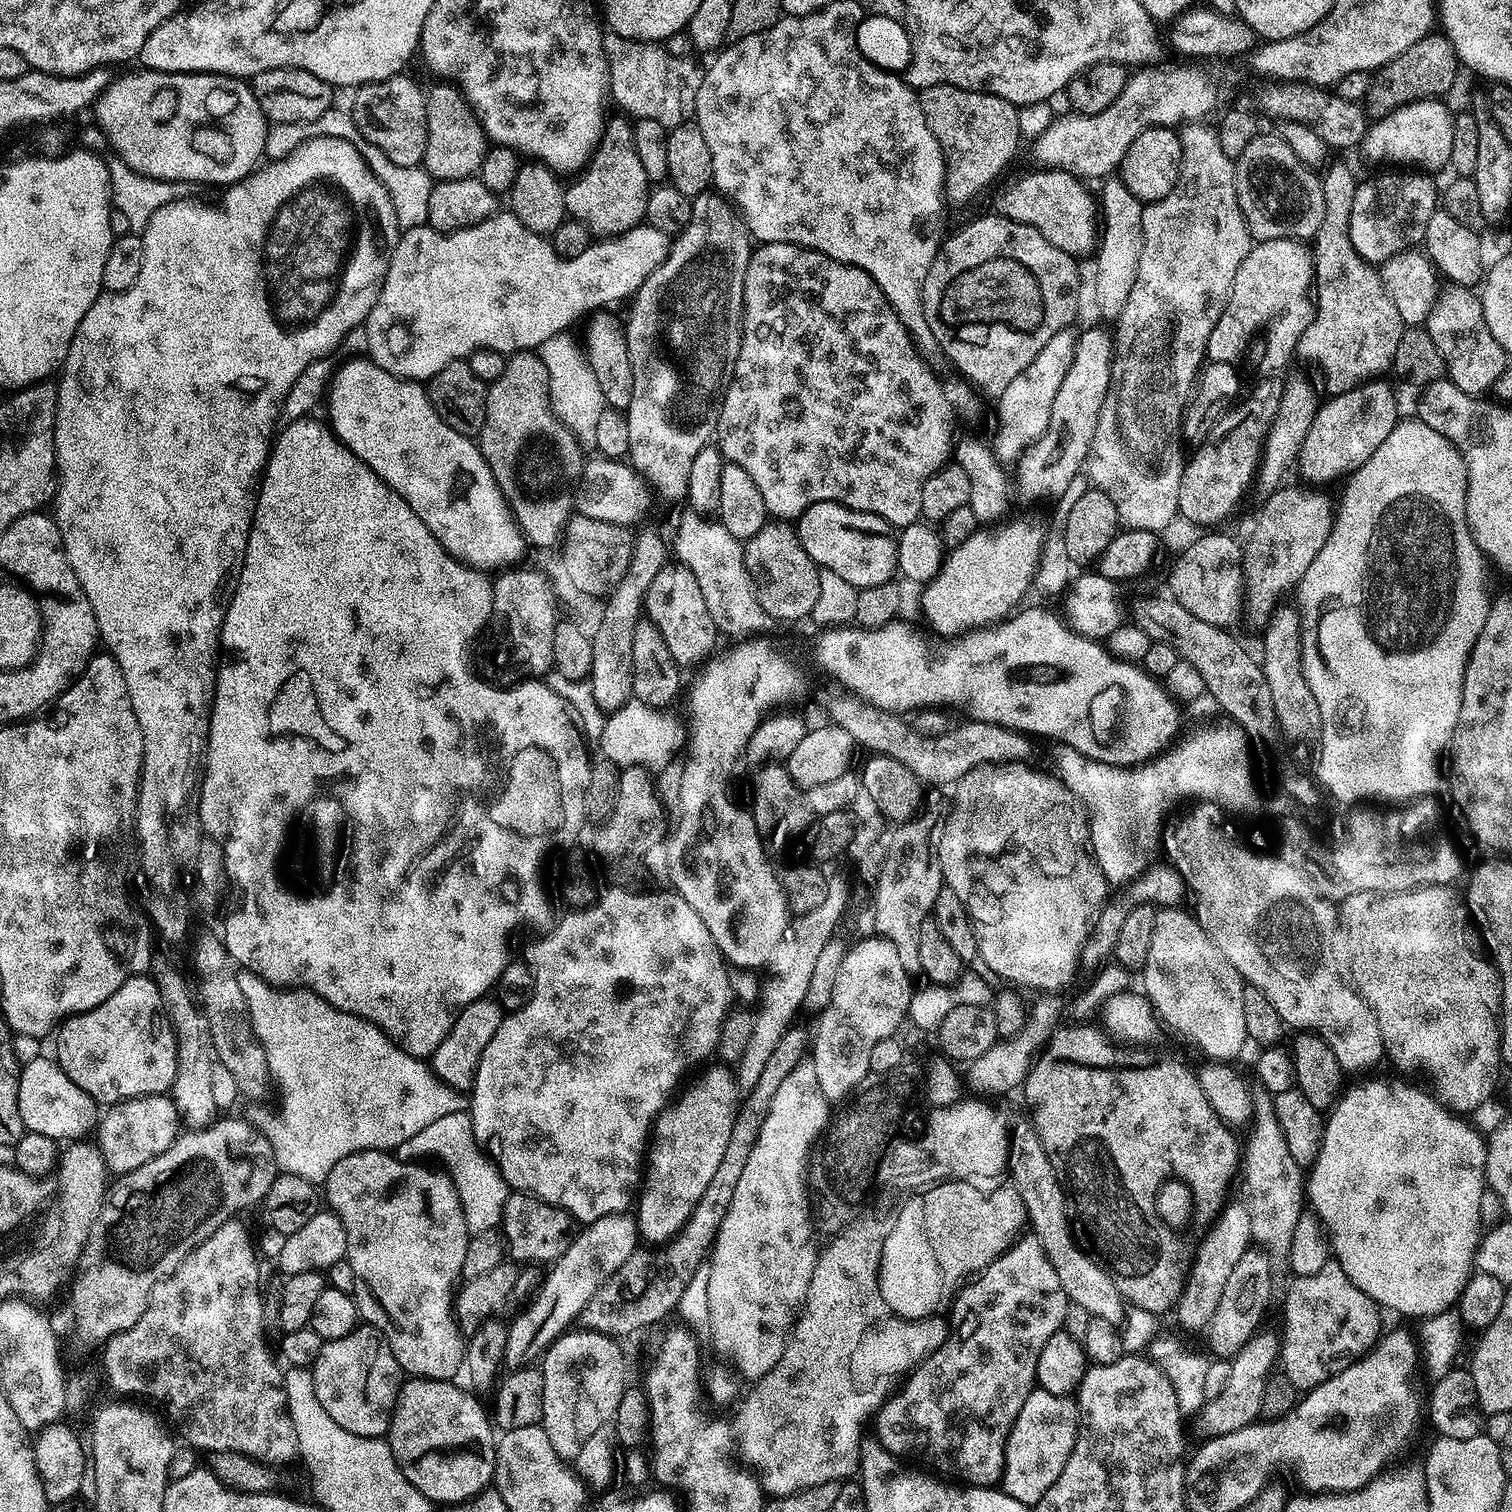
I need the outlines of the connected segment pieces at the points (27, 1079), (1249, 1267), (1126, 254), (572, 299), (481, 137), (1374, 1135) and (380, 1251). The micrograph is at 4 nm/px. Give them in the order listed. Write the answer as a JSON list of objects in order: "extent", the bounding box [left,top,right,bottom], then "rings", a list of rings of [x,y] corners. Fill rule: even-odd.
[{"extent":[18,1054,98,1142],"rings":[[[41,1054],[34,1062],[21,1067],[20,1081],[18,1082],[18,1114],[22,1114],[22,1122],[27,1131],[34,1134],[46,1134],[46,1138],[57,1142],[79,1141],[81,1138],[87,1137],[84,1135],[91,1128],[93,1131],[98,1124],[96,1101],[89,1098],[78,1086],[74,1086],[74,1082],[70,1082],[70,1078],[66,1078],[66,1074],[60,1069],[55,1059],[48,1057],[47,1060],[47,1055],[44,1054]]]},{"extent":[1206,1246,1274,1358],"rings":[[[1249,1246],[1246,1254],[1238,1258],[1238,1266],[1234,1266],[1230,1278],[1226,1278],[1226,1290],[1222,1290],[1222,1302],[1218,1302],[1218,1310],[1212,1323],[1206,1328],[1213,1357],[1231,1358],[1238,1355],[1249,1338],[1256,1335],[1261,1327],[1260,1319],[1268,1308],[1268,1295],[1272,1292],[1272,1267],[1274,1267],[1272,1257],[1259,1246]]]},{"extent":[1096,185,1144,318],"rings":[[[1127,185],[1122,188],[1099,189],[1098,208],[1102,213],[1102,231],[1098,236],[1096,256],[1096,304],[1104,316],[1118,318],[1130,298],[1134,278],[1138,278],[1138,258],[1142,258],[1142,210],[1144,204],[1130,192]]]},{"extent":[362,210,669,382],"rings":[[[508,210],[497,211],[489,220],[457,232],[436,232],[427,226],[409,228],[397,239],[378,302],[374,302],[362,328],[368,335],[367,355],[392,376],[427,382],[438,370],[456,360],[467,361],[480,349],[505,354],[539,350],[546,338],[569,331],[583,312],[592,314],[635,296],[642,282],[662,266],[669,247],[669,233],[642,222],[617,236],[597,239],[578,258],[567,260]]]},{"extent":[423,82,490,181],"rings":[[[436,82],[426,95],[426,154],[423,167],[432,175],[433,181],[457,180],[476,176],[482,166],[484,153],[490,141],[484,134],[484,127],[476,117],[476,111],[468,103],[467,97],[452,82]]]},{"extent":[1306,1080,1488,1318],"rings":[[[1364,1080],[1353,1088],[1345,1087],[1327,1113],[1318,1158],[1306,1172],[1307,1203],[1310,1206],[1312,1203],[1311,1211],[1322,1225],[1331,1255],[1335,1263],[1342,1266],[1346,1278],[1350,1278],[1350,1282],[1365,1292],[1375,1304],[1379,1304],[1381,1309],[1388,1311],[1389,1308],[1392,1312],[1401,1312],[1404,1316],[1420,1316],[1419,1318],[1449,1311],[1455,1305],[1452,1303],[1455,1300],[1457,1303],[1463,1297],[1464,1288],[1473,1275],[1476,1248],[1482,1239],[1480,1207],[1484,1204],[1484,1192],[1486,1196],[1484,1171],[1488,1154],[1485,1137],[1463,1115],[1453,1112],[1431,1091],[1428,1092],[1423,1092],[1418,1085],[1407,1084],[1404,1080]]]},{"extent":[322,1150,470,1381],"rings":[[[378,1150],[355,1152],[346,1158],[342,1158],[342,1162],[338,1162],[334,1165],[328,1177],[324,1179],[322,1192],[326,1197],[327,1207],[335,1212],[338,1219],[342,1222],[342,1226],[346,1226],[346,1259],[350,1262],[357,1281],[359,1281],[363,1287],[365,1284],[365,1286],[372,1291],[373,1298],[380,1303],[381,1310],[388,1315],[388,1320],[392,1323],[393,1330],[396,1331],[393,1336],[390,1336],[388,1345],[394,1354],[394,1358],[398,1362],[401,1373],[418,1380],[455,1381],[457,1379],[456,1375],[458,1375],[459,1372],[461,1375],[462,1369],[464,1368],[466,1340],[458,1329],[458,1325],[454,1319],[454,1289],[461,1279],[460,1271],[462,1270],[462,1262],[465,1261],[470,1233],[466,1226],[462,1202],[458,1198],[454,1182],[449,1178],[448,1173],[439,1167],[436,1167],[437,1169],[427,1168],[424,1164],[427,1163],[398,1160],[395,1155],[389,1154],[388,1152],[379,1152]]]}]

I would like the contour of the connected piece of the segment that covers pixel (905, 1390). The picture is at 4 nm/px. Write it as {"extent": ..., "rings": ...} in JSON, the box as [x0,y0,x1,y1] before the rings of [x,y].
{"extent":[875,1234,1069,1488],"rings":[[[1031,1234],[1021,1235],[1011,1248],[1007,1248],[998,1259],[987,1264],[983,1272],[979,1273],[971,1282],[965,1283],[956,1293],[950,1304],[950,1309],[952,1308],[950,1327],[942,1346],[938,1350],[934,1350],[934,1354],[930,1354],[925,1360],[920,1361],[899,1385],[898,1391],[889,1395],[888,1399],[884,1401],[884,1405],[880,1407],[880,1411],[875,1413],[875,1439],[879,1440],[880,1445],[893,1457],[929,1464],[930,1467],[937,1468],[937,1470],[932,1470],[939,1473],[941,1477],[957,1476],[960,1479],[957,1481],[973,1488],[991,1488],[999,1485],[1004,1472],[1004,1444],[1008,1440],[1008,1432],[1018,1418],[1018,1410],[1022,1410],[1022,1402],[1026,1402],[1026,1398],[1037,1387],[1036,1371],[1038,1370],[1038,1358],[1042,1354],[1042,1346],[1046,1346],[1046,1342],[1050,1342],[1054,1333],[1063,1329],[1069,1303],[1066,1290],[1062,1290],[1062,1282],[1058,1282],[1058,1274],[1054,1274],[1054,1266],[1050,1266],[1050,1258],[1046,1258],[1046,1250],[1042,1250],[1042,1242],[1038,1242],[1038,1238]]]}

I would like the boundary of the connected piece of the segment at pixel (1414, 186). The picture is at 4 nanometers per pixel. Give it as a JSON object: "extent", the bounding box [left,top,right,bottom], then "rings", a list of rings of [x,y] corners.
{"extent":[1350,170,1438,266],"rings":[[[1392,170],[1368,181],[1357,183],[1354,202],[1350,210],[1350,242],[1363,260],[1373,266],[1382,266],[1390,258],[1415,249],[1426,234],[1426,222],[1438,210],[1438,188],[1432,185],[1433,177],[1420,170]]]}

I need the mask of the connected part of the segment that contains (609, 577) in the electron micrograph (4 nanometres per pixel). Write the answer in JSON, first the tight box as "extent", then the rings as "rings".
{"extent":[562,514,634,598],"rings":[[[578,514],[568,523],[562,540],[563,548],[564,572],[569,582],[584,596],[604,598],[615,591],[628,570],[633,556],[634,536],[627,527],[595,521],[594,518]]]}

